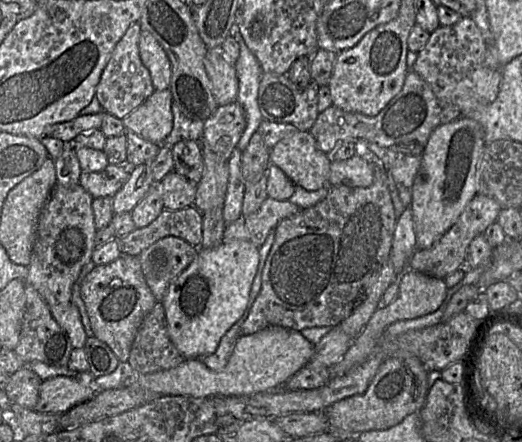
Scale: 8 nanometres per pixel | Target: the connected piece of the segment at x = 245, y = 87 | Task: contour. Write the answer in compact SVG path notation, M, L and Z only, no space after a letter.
M233 24L230 29L230 35L240 45L239 56L235 63L238 79L236 102L245 110L246 127L236 147L242 152L248 145L251 136L258 130L260 123L263 121L258 107L258 90L263 72L257 58L244 43L239 32L239 24Z

